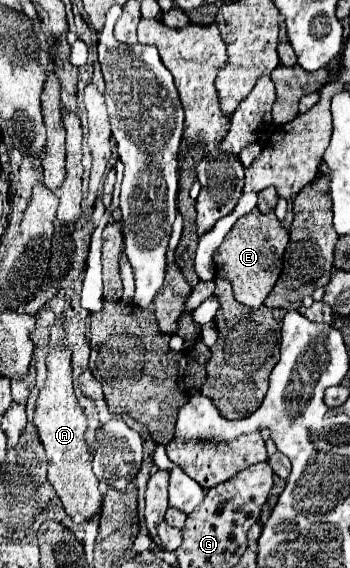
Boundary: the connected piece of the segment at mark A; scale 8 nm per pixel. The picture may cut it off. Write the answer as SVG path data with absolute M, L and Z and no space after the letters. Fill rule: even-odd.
M67 346L51 348L47 358L47 380L39 392L33 424L37 428L37 436L45 448L47 456L47 480L53 486L55 494L63 502L67 516L81 524L85 520L95 518L101 512L103 498L99 492L99 480L91 470L93 450L85 442L87 418L79 408L79 402L73 394L73 378L71 378L71 350Z

